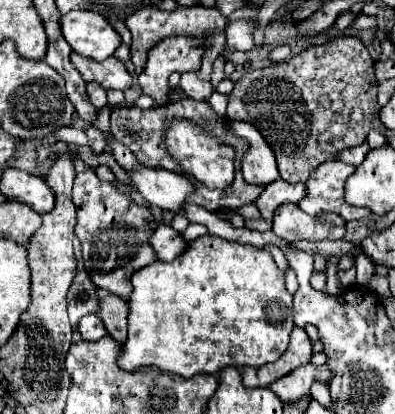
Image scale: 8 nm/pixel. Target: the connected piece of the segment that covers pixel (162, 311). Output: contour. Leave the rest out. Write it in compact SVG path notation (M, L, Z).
M204 235L198 237L194 241L188 243L188 249L176 259L176 261L154 261L152 265L146 265L144 269L138 269L132 275L132 297L128 297L128 307L130 307L130 315L128 315L128 339L122 345L122 355L120 355L120 367L128 369L128 371L136 371L140 367L158 367L166 373L176 373L182 377L194 377L196 373L218 373L220 369L228 367L228 365L236 365L236 367L260 367L266 365L270 361L276 361L286 349L288 349L288 341L290 341L290 333L294 329L294 321L292 321L292 295L288 293L286 285L284 285L284 271L278 269L278 265L274 263L272 255L254 247L254 245L242 245L242 243L232 243L214 235Z

